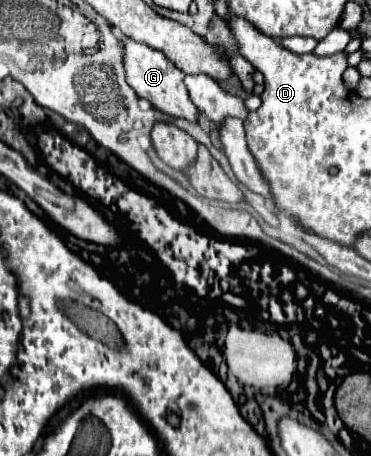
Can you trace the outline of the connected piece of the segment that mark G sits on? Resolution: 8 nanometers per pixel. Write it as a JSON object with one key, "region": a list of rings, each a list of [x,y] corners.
{"region":[[[133,39],[123,41],[123,53],[125,53],[125,71],[127,71],[127,83],[135,89],[135,93],[141,99],[147,99],[155,109],[159,109],[165,115],[171,117],[181,117],[187,119],[191,123],[197,123],[197,115],[199,111],[195,109],[193,101],[189,99],[187,87],[183,83],[185,73],[181,69],[177,69],[163,53],[149,49],[143,43],[137,43]]]}

